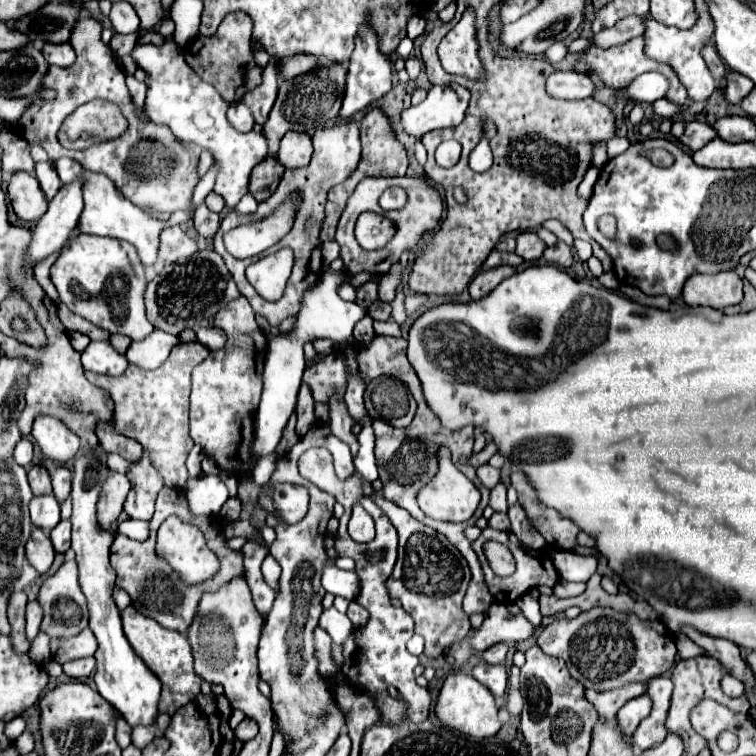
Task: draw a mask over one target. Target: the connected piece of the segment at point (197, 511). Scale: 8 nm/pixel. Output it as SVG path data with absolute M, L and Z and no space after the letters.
M204 475L202 479L188 479L186 497L190 513L196 517L216 517L220 507L228 501L228 489L216 475Z

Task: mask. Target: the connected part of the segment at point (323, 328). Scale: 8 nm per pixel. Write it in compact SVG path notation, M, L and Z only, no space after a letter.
M328 267L322 269L322 275L316 283L316 287L310 287L304 291L300 299L300 311L296 313L292 329L284 333L276 333L270 339L267 347L264 370L262 375L263 389L262 401L256 411L256 443L254 451L258 457L264 457L268 453L276 451L276 445L282 437L282 431L294 413L296 407L296 395L302 383L302 373L306 367L304 361L304 343L314 339L330 339L334 343L344 343L352 337L352 329L358 319L362 319L362 307L356 303L348 303L338 295L338 287L346 283L342 273L328 271Z

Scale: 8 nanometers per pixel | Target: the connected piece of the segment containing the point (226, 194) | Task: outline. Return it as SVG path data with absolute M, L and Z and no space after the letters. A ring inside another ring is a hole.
M166 39L164 45L136 45L132 59L148 73L146 109L150 119L156 123L166 123L180 141L196 143L202 149L210 149L214 153L214 159L220 163L214 191L224 197L228 209L234 209L248 193L252 169L266 157L266 137L254 131L238 133L234 127L230 127L226 119L226 109L230 103L226 103L212 85L204 83L192 71L192 67L188 67L182 49L174 41Z

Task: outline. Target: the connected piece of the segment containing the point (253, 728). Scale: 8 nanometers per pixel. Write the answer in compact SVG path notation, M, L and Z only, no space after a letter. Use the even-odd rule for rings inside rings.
M248 717L234 731L236 739L240 739L240 741L250 741L250 739L256 737L256 733L258 733L258 725L252 719L248 719Z

